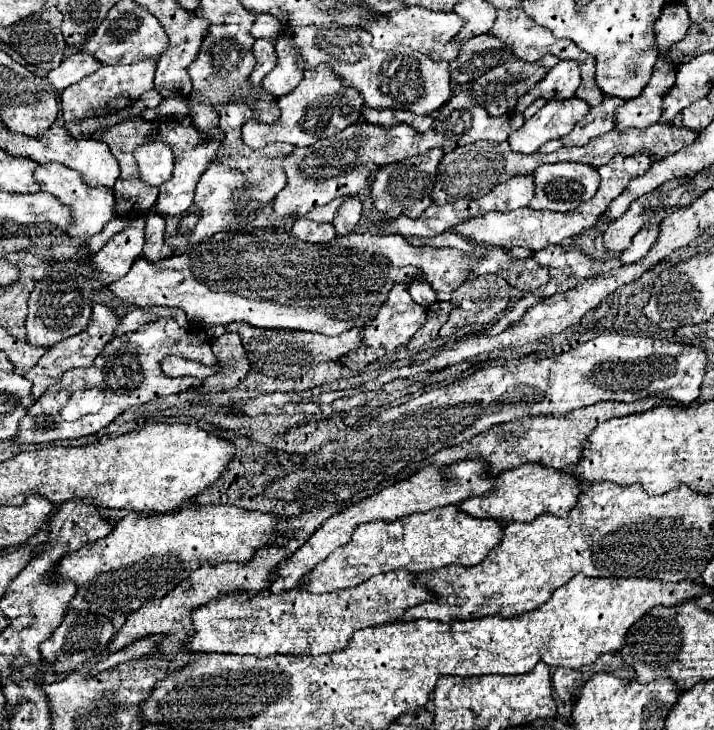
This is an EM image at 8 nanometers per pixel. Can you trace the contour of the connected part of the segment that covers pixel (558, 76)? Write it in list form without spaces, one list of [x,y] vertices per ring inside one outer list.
[[[561,60],[557,66],[553,66],[547,76],[531,88],[525,96],[519,98],[517,102],[517,112],[525,112],[525,108],[537,100],[567,100],[575,94],[575,90],[581,84],[581,74],[579,74],[579,64],[575,60]]]

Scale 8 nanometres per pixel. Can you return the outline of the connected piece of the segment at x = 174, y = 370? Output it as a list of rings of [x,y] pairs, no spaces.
[[[165,356],[165,360],[161,362],[161,370],[165,376],[171,378],[181,378],[181,376],[191,376],[197,380],[205,380],[209,376],[213,376],[215,372],[219,372],[219,366],[203,366],[199,362],[187,360],[183,356]]]

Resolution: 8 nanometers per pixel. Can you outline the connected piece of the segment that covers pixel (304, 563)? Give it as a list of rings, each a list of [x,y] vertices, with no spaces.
[[[463,460],[463,462],[455,462],[447,468],[423,468],[417,474],[413,474],[407,480],[401,480],[399,484],[391,484],[387,488],[383,488],[381,492],[351,504],[349,508],[341,510],[339,514],[331,516],[331,520],[325,520],[307,540],[307,544],[303,544],[303,548],[299,548],[291,560],[287,560],[287,564],[279,564],[279,570],[273,576],[271,582],[271,592],[283,592],[283,590],[291,590],[297,588],[303,580],[305,574],[309,574],[321,560],[325,560],[335,548],[347,544],[351,540],[351,534],[355,530],[355,526],[363,524],[363,522],[373,522],[373,520],[399,520],[403,516],[409,516],[413,512],[427,512],[431,508],[437,506],[447,506],[447,504],[459,504],[459,500],[465,500],[469,496],[479,496],[479,494],[487,494],[493,488],[495,478],[483,472],[483,462],[481,460]]]

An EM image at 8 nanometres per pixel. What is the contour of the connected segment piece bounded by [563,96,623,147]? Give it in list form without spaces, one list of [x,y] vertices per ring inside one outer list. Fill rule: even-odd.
[[[605,96],[603,102],[587,112],[583,120],[579,120],[567,136],[563,136],[563,144],[566,147],[585,146],[591,138],[597,138],[601,134],[607,134],[615,128],[615,110],[623,104],[623,100]]]

